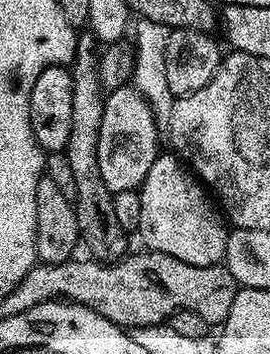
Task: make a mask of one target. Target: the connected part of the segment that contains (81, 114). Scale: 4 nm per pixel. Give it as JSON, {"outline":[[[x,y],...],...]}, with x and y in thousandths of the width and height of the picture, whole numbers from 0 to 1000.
{"outline":[[[333,93],[307,96],[278,113],[278,164],[256,181],[270,229],[270,353],[256,353],[256,398],[241,435],[285,511],[285,545],[270,571],[304,695],[337,706],[326,709],[333,729],[415,746],[474,718],[478,655],[433,624],[422,548],[396,531],[389,511],[374,511],[374,466],[359,466],[359,398],[374,387],[389,249],[367,215],[370,147],[359,141],[359,113]]]}

